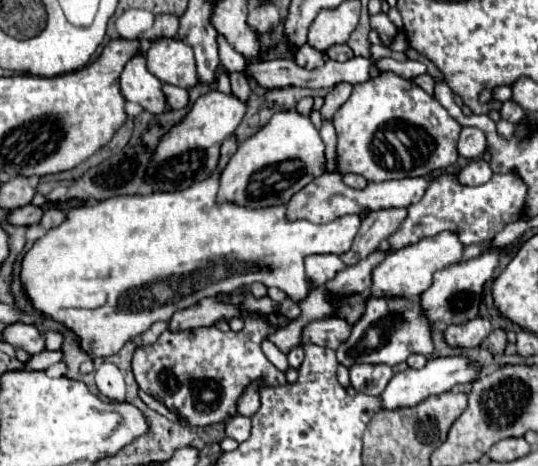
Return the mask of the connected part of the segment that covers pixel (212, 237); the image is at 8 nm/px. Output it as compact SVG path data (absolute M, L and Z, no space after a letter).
M219 171L215 175L211 175L205 181L193 183L191 187L183 189L183 191L175 191L175 193L151 193L151 195L119 195L119 197L111 197L105 201L99 201L95 205L83 205L77 209L71 209L65 217L65 221L53 229L49 229L41 239L37 239L33 243L33 247L25 253L23 261L21 261L21 283L25 289L27 299L31 301L33 309L37 313L41 313L43 317L51 317L53 321L65 325L69 331L73 331L73 335L79 339L79 347L81 351L93 355L93 357L109 357L113 353L117 353L127 341L143 335L153 323L157 321L169 321L171 315L177 309L183 307L191 307L195 305L199 299L205 297L213 297L217 293L233 293L239 285L251 285L255 281L261 281L267 287L279 287L287 293L287 297L291 297L293 301L301 301L307 297L307 293L311 289L315 289L303 271L303 259L307 255L315 255L315 253L345 253L353 239L355 233L359 229L359 221L355 223L355 215L345 215L341 219L335 219L331 223L323 223L323 225L313 225L309 221L289 221L285 217L285 205L281 207L265 207L265 209L249 209L249 207L239 207L235 203L217 203L217 189L219 189Z

